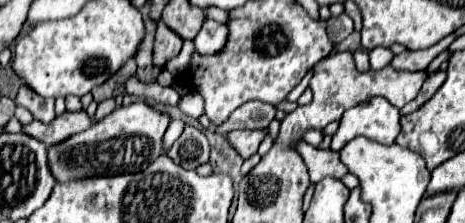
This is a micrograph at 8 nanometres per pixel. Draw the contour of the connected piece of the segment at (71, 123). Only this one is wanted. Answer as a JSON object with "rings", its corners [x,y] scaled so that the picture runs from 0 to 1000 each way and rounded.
{"rings":[[[142,493],[138,511],[120,520],[112,538],[112,556],[86,556],[86,538],[73,538],[69,556],[52,565],[52,592],[108,655],[108,646],[133,637],[146,610],[155,610],[163,592],[176,592],[194,565],[198,565],[198,538],[181,493],[168,493],[168,502],[146,502]]]}

